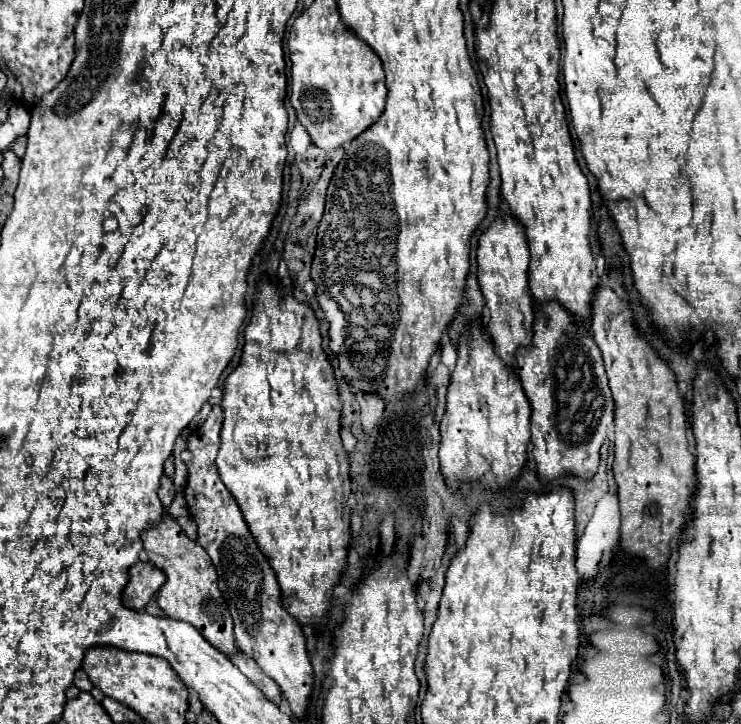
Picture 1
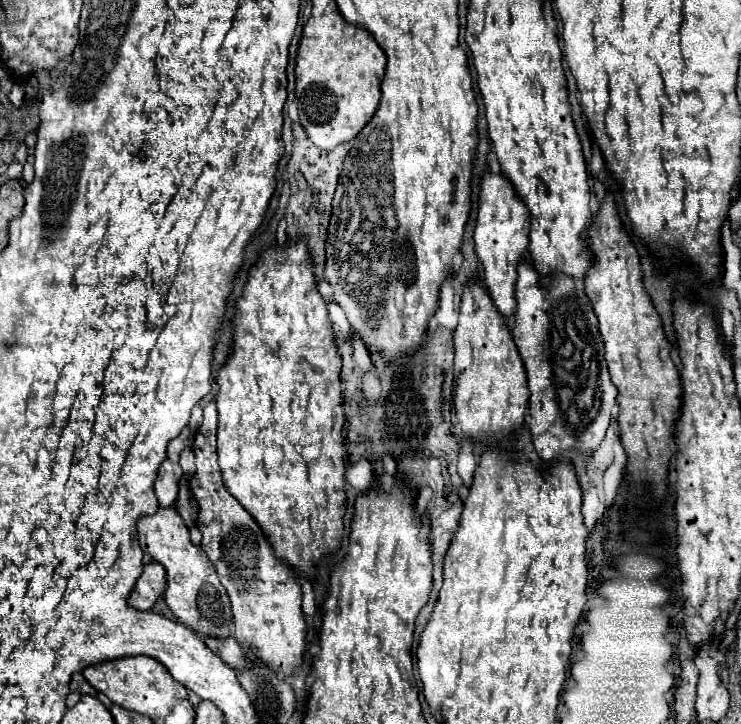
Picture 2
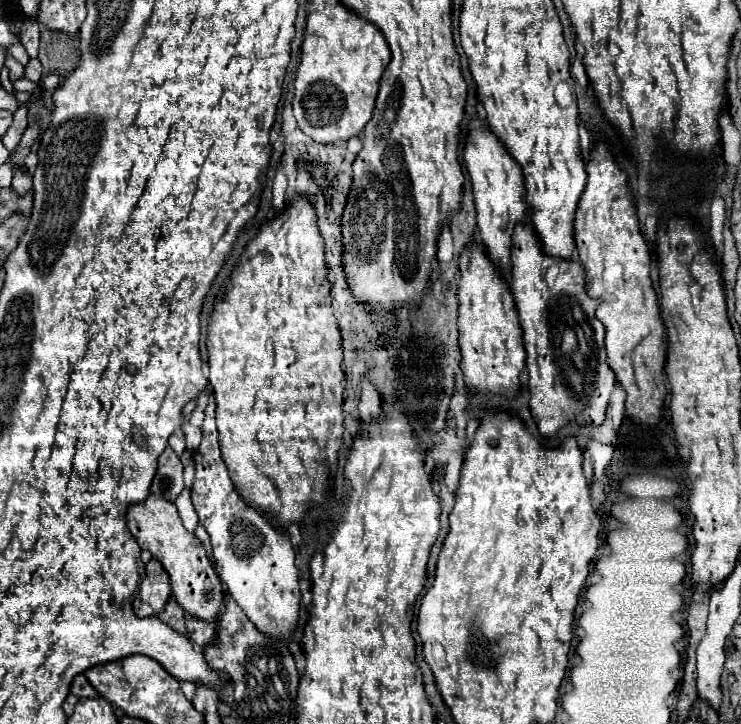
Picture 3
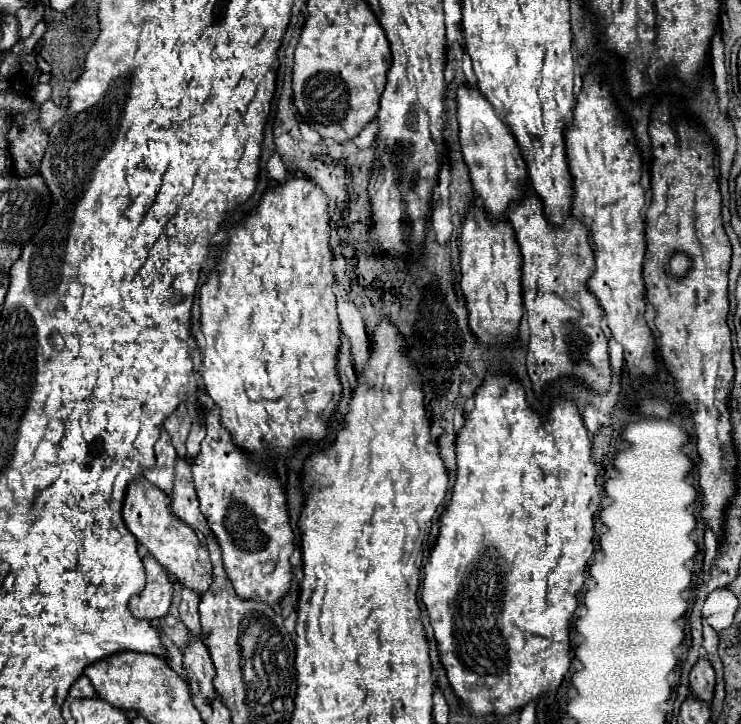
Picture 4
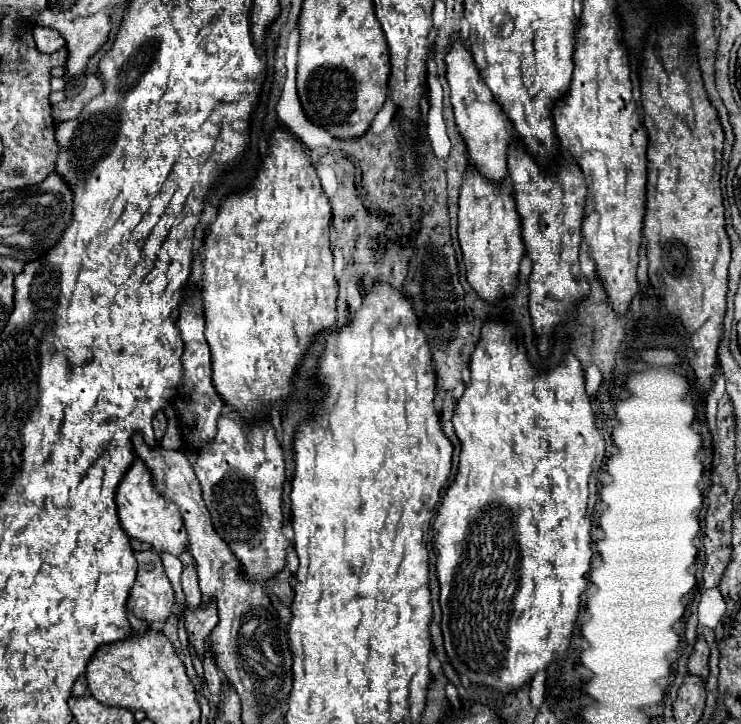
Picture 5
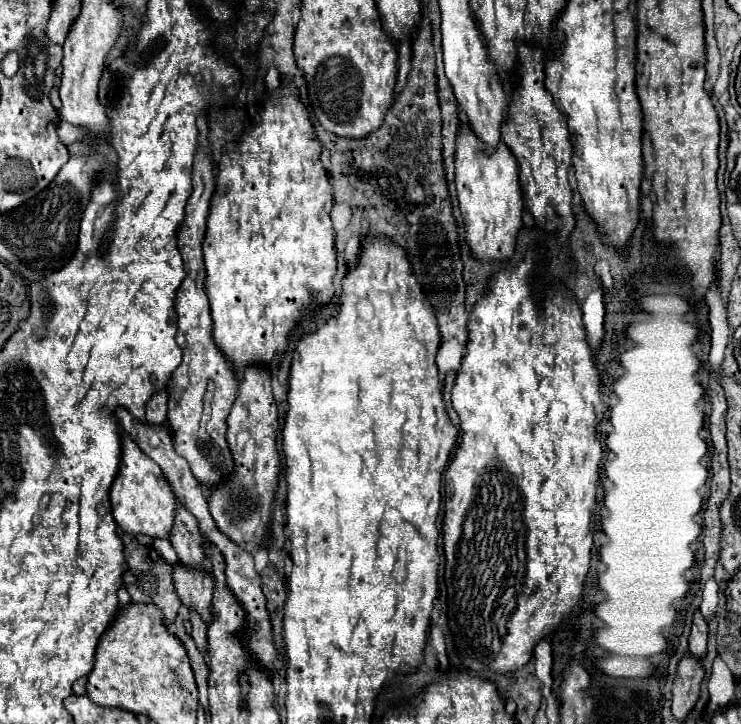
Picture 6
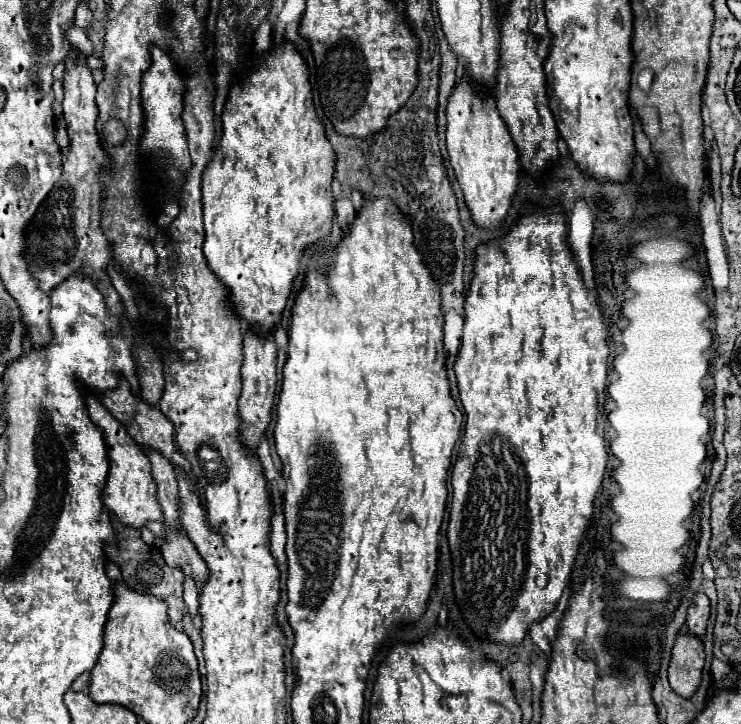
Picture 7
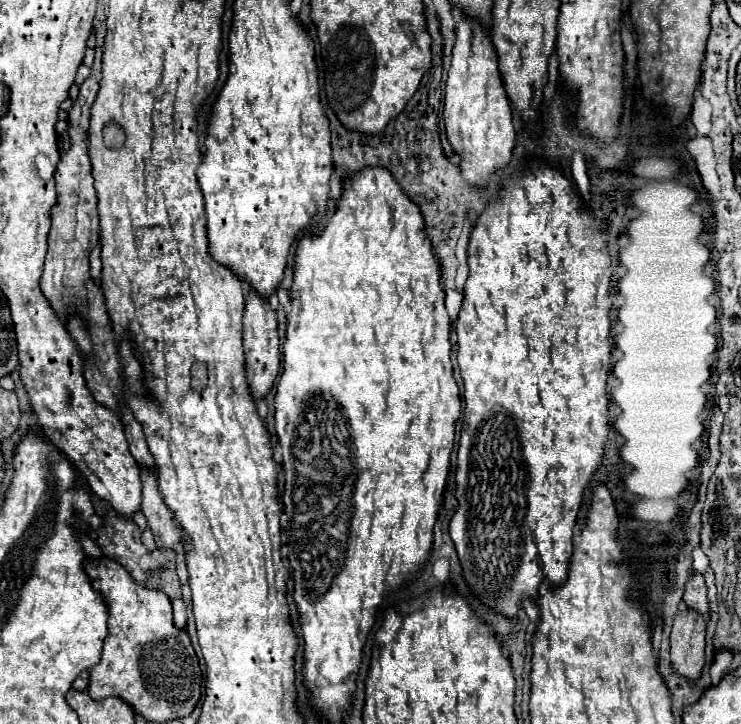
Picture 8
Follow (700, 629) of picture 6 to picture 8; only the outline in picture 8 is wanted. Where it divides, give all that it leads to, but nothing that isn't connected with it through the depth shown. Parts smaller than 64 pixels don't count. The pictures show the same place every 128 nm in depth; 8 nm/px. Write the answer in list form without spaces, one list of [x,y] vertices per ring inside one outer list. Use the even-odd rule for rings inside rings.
[[[694,574],[688,584],[686,584],[686,592],[684,592],[684,604],[692,610],[696,610],[698,614],[704,616],[704,620],[708,622],[710,618],[710,610],[708,610],[708,600],[706,600],[706,584],[702,574]]]

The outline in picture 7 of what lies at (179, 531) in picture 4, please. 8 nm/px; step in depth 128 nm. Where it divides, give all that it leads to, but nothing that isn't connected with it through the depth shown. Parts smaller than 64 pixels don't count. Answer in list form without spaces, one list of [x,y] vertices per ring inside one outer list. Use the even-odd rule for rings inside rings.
[[[88,394],[88,414],[98,424],[106,436],[108,444],[108,458],[110,458],[110,472],[108,484],[102,492],[102,502],[118,516],[118,520],[132,528],[144,528],[152,520],[162,520],[164,512],[156,496],[156,482],[152,480],[150,460],[146,452],[128,436],[124,424],[120,424],[100,402],[96,396]]]

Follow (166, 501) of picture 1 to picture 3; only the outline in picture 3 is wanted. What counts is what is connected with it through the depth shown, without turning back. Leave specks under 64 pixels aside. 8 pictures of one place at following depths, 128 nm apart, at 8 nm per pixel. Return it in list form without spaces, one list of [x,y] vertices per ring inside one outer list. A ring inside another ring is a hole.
[[[166,448],[162,456],[158,458],[158,472],[152,480],[150,492],[154,496],[162,496],[164,500],[176,502],[180,492],[184,490],[184,480],[182,480],[182,462],[180,458]]]

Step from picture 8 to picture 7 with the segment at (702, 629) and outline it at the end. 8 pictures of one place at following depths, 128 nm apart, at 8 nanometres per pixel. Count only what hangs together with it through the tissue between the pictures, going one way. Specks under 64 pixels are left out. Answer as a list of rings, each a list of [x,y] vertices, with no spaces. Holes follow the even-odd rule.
[[[694,634],[678,636],[668,668],[672,690],[682,698],[692,698],[700,686],[704,666],[704,646]]]

